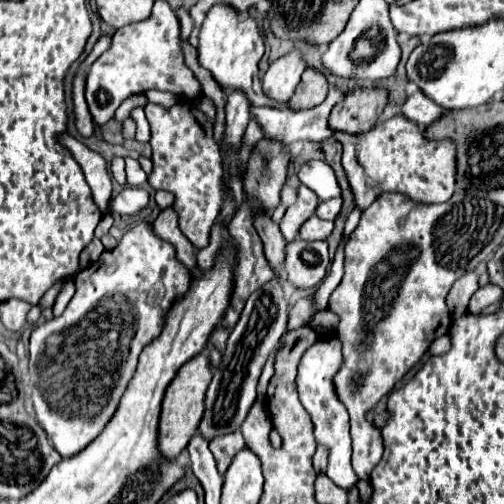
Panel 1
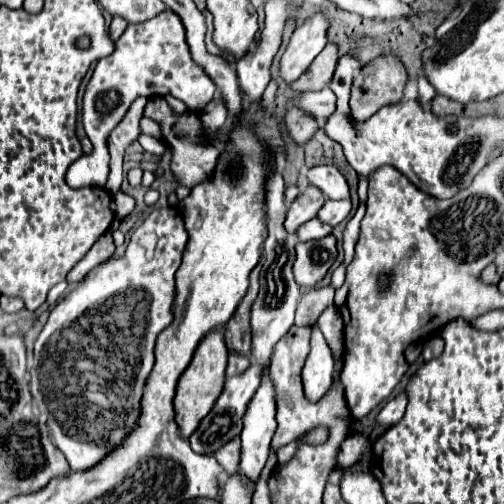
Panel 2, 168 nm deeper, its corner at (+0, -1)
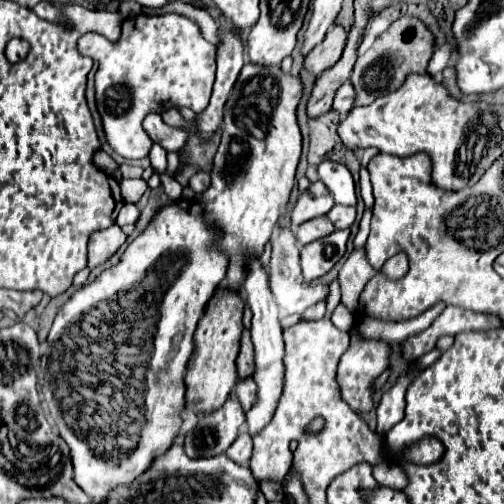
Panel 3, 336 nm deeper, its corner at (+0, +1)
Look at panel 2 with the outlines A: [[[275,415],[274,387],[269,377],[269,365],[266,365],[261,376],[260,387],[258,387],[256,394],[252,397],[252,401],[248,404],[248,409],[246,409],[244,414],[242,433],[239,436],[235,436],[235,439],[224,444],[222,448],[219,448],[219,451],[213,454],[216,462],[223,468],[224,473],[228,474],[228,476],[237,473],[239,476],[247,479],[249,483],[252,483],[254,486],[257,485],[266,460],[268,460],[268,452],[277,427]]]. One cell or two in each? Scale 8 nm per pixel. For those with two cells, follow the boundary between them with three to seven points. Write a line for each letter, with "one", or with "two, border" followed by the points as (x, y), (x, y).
A: two, border (239, 436), (240, 447), (239, 460), (236, 467), (237, 472)

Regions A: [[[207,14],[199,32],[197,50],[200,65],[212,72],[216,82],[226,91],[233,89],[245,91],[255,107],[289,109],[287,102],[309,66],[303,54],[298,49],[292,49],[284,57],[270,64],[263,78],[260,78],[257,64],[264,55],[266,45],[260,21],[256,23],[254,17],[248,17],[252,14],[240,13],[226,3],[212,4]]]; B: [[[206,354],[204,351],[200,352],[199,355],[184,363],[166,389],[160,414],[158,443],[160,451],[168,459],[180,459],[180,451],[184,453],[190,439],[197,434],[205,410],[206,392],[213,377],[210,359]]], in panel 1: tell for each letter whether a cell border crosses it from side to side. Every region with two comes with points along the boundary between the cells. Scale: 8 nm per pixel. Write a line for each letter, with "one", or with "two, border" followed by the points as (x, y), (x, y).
A: two, border (261, 78), (260, 85), (262, 89), (276, 101), (286, 104)
B: one

